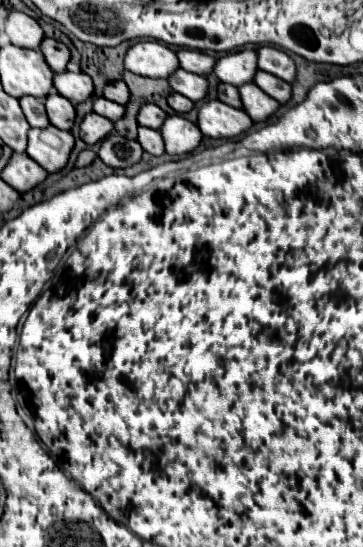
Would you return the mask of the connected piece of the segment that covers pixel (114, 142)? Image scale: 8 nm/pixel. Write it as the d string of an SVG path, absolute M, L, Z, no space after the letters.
M110 134L102 140L98 156L106 166L112 168L126 168L136 164L142 158L142 146L136 140L128 140L118 134Z

